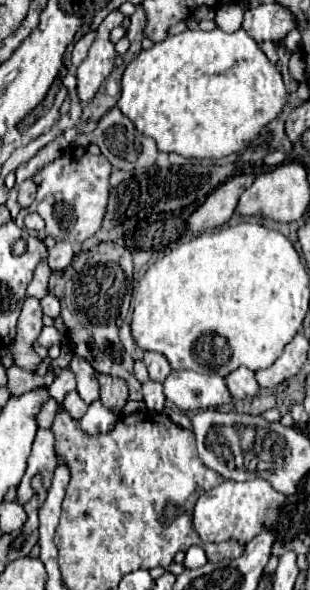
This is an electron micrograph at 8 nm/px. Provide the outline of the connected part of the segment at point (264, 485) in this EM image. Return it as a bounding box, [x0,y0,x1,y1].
[192,478,288,544]

